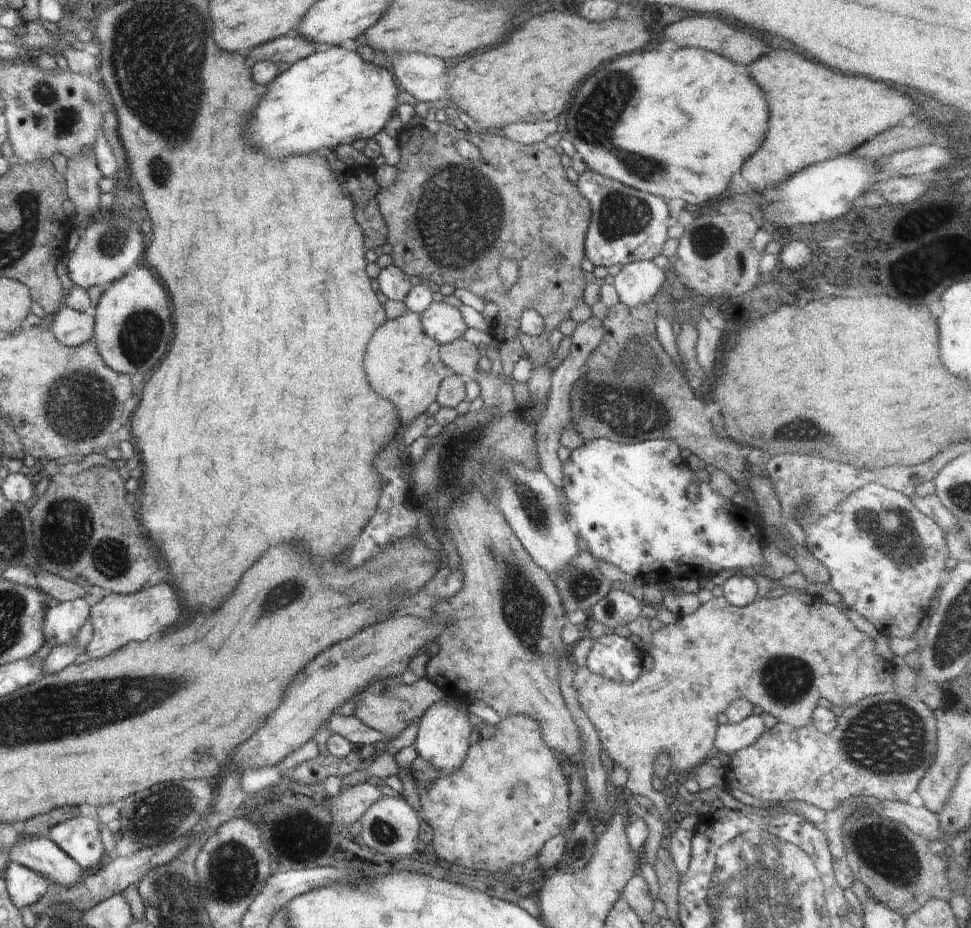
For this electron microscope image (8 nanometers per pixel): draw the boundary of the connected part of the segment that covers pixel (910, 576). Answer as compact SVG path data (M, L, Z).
M870 483L855 490L848 498L845 498L836 506L836 510L832 510L832 512L826 514L824 518L820 518L816 524L806 526L806 528L802 528L802 530L806 533L806 546L808 550L810 550L815 558L822 562L824 568L828 570L829 582L834 587L834 590L842 597L843 605L847 606L848 609L856 610L860 616L864 616L864 618L878 630L878 633L886 637L912 639L912 636L914 636L914 633L918 630L918 626L920 626L920 622L927 616L934 591L936 588L941 588L945 574L946 559L949 557L949 552L946 541L944 540L943 530L934 520L928 518L928 516L924 516L924 514L914 506L911 497L907 497L897 490L886 488L880 484Z

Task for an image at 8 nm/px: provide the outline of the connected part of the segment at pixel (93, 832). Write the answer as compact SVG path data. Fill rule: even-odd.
M78 815L50 828L46 837L71 855L83 870L92 870L98 866L104 852L96 821Z

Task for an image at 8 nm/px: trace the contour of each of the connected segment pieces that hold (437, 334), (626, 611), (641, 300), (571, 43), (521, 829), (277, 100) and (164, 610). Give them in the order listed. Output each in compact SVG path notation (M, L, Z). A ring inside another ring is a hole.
M432 301L432 304L421 314L420 324L422 330L441 345L462 338L467 330L460 310L444 301Z
M611 590L598 600L590 610L590 622L598 622L610 628L627 627L640 616L643 604L622 590Z
M636 261L622 266L610 281L620 302L629 308L638 308L653 300L666 281L668 270L663 270L652 261Z
M544 12L536 18L532 18L530 22L526 22L520 30L516 30L512 34L512 38L508 42L512 42L512 46L508 48L508 58L506 58L506 64L496 64L492 60L488 60L488 52L480 52L480 54L474 54L474 56L468 56L466 60L462 60L456 66L448 68L446 72L446 84L448 84L448 94L450 99L454 102L455 106L460 108L463 113L470 114L470 118L476 122L480 122L482 126L488 126L488 128L504 128L506 124L512 124L512 122L523 123L537 123L540 121L560 121L560 112L568 106L570 98L572 98L572 92L574 88L602 62L606 60L612 60L620 54L628 54L628 52L636 52L636 50L642 50L642 46L650 40L650 32L644 24L642 18L636 18L636 20L610 20L610 22L600 22L600 24L594 24L582 16L572 16L572 14L562 14L562 12ZM536 90L542 90L546 94L546 98L550 98L550 106L544 106L546 110L542 110L542 106L538 104L538 98L536 98Z
M516 714L516 716L508 716L508 718L501 718L500 722L495 726L496 732L492 738L480 739L476 743L472 743L469 746L466 758L464 758L463 764L460 764L458 768L452 770L449 774L446 774L442 779L436 779L430 786L422 786L414 774L410 771L412 779L414 780L416 789L420 797L420 810L417 815L426 822L433 830L433 842L432 847L435 854L438 854L442 860L446 860L446 863L450 862L454 864L460 864L460 866L466 866L465 871L481 872L488 870L488 872L494 874L504 870L509 872L510 866L513 864L520 864L521 866L530 860L534 856L538 856L543 846L550 840L550 838L556 838L558 834L567 834L569 832L569 826L574 823L576 816L570 811L569 808L569 790L568 790L568 773L569 768L560 760L559 757L544 744L542 734L540 734L540 726L536 724L536 720L524 716L524 714Z
M327 46L292 63L268 85L260 106L248 120L248 136L252 146L276 158L302 152L324 153L336 148L337 144L351 144L362 138L368 140L384 130L384 126L396 114L399 91L402 89L395 75L386 68L365 62L357 52L342 46Z
M168 579L160 581L156 586L144 587L139 593L111 593L92 606L92 624L94 624L92 640L85 647L90 660L100 660L132 641L146 642L158 636L162 630L176 624L180 618L180 604L176 594L170 588Z

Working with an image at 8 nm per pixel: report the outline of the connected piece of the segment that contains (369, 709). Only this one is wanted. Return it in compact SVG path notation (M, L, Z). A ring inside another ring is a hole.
M388 676L388 678L380 678L380 680L374 678L372 682L368 682L368 686L364 686L364 690L355 699L360 702L358 701L354 708L354 716L362 724L388 736L394 736L395 739L404 732L404 728L408 728L414 722L419 722L429 706L444 702L445 699L446 696L442 689L426 677L420 678L418 682L414 682L410 686L402 684L401 677Z

